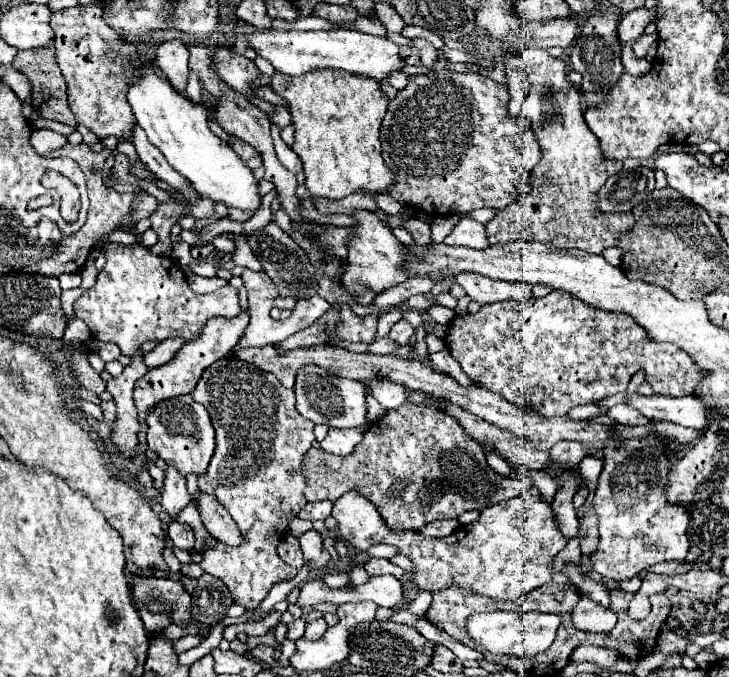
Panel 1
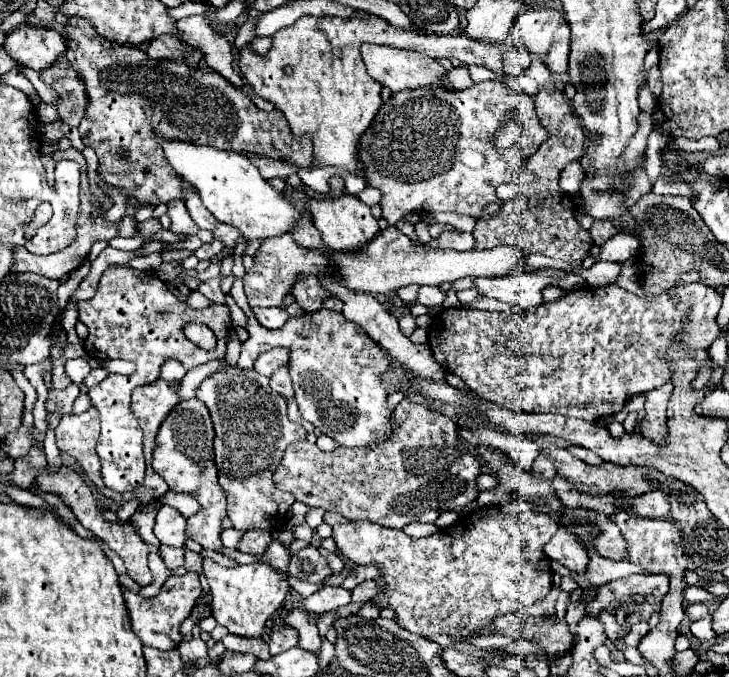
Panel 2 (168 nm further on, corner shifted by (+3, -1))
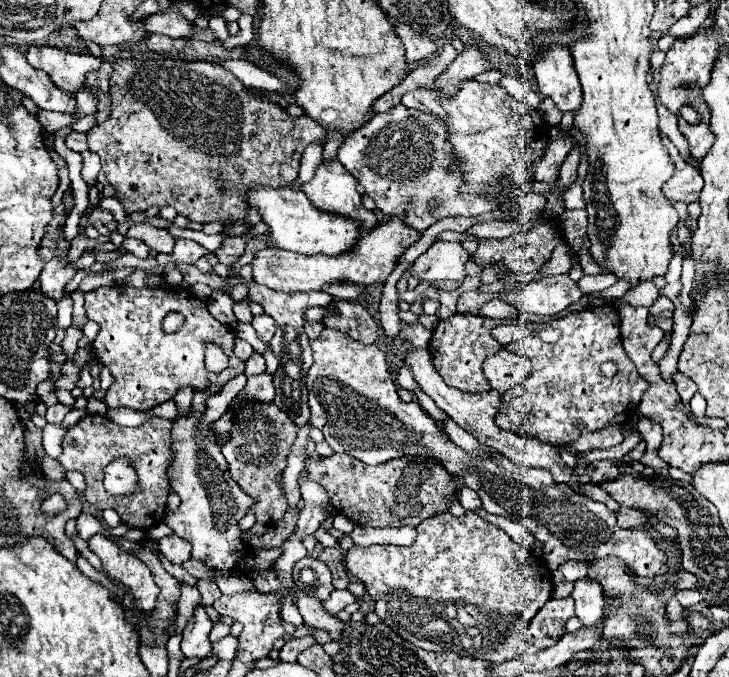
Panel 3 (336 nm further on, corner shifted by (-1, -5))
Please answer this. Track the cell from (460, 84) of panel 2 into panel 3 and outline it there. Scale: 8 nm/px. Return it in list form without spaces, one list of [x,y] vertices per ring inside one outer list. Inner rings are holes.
[[[503,76],[499,85],[513,96],[517,101],[523,102],[526,95],[531,91],[531,84],[529,82],[520,82],[515,77]]]

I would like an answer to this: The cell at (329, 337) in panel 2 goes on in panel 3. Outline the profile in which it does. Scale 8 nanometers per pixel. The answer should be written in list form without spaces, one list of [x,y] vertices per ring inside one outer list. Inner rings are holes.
[[[325,328],[323,334],[311,342],[311,348],[315,358],[307,374],[311,424],[323,432],[333,452],[349,454],[371,466],[401,456],[437,460],[451,476],[459,478],[463,486],[481,496],[483,508],[489,514],[499,514],[523,524],[545,546],[543,558],[551,572],[567,560],[597,560],[603,556],[619,556],[645,578],[669,572],[669,558],[657,540],[639,528],[621,530],[615,514],[605,504],[571,492],[565,484],[557,484],[543,468],[513,464],[503,454],[469,456],[451,442],[417,402],[405,404],[399,400],[397,386],[391,380],[385,354],[379,346],[365,346],[333,328]]]

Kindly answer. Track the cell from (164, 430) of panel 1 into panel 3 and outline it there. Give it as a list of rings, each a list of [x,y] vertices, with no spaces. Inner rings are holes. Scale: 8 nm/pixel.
[[[193,396],[191,414],[173,420],[173,462],[167,468],[167,476],[179,494],[181,504],[177,510],[169,512],[163,522],[173,528],[179,538],[191,542],[191,558],[205,562],[213,570],[231,572],[249,554],[239,520],[253,508],[255,500],[229,476],[227,460],[223,458],[219,444],[211,444],[211,436],[207,436],[207,430],[199,426],[205,400],[205,396]]]

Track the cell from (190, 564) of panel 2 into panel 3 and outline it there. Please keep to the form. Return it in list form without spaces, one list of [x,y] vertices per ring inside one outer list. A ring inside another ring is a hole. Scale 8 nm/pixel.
[[[199,582],[197,588],[201,592],[201,604],[203,606],[211,606],[221,596],[221,592],[219,592],[215,582]]]

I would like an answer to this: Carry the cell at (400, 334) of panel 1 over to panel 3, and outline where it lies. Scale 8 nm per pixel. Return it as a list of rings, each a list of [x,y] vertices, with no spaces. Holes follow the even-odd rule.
[[[417,322],[417,324],[411,324],[411,326],[401,324],[399,338],[411,340],[415,348],[427,348],[429,342],[431,342],[431,336],[433,336],[433,334],[431,334],[423,324],[419,324],[419,322]]]

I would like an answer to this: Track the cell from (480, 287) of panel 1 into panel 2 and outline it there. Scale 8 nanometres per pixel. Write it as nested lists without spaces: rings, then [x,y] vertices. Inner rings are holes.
[[[515,274],[505,278],[475,278],[475,288],[481,296],[489,296],[519,308],[533,308],[543,302],[541,290],[547,288],[547,280],[535,274]]]

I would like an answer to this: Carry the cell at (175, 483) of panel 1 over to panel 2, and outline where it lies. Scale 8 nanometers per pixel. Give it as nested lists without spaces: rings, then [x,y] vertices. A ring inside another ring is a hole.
[[[163,504],[155,520],[155,536],[161,544],[183,546],[185,544],[185,516],[173,506]]]

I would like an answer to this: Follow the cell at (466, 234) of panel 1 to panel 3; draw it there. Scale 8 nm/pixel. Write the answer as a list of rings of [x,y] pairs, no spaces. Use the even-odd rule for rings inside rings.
[[[435,242],[425,254],[421,254],[413,266],[411,274],[421,282],[437,280],[457,280],[465,278],[465,262],[469,260],[467,252],[459,242]]]

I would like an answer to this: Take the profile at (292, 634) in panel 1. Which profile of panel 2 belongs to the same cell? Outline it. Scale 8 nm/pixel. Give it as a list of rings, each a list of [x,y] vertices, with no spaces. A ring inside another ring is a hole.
[[[275,620],[273,622],[273,630],[269,634],[269,648],[271,648],[271,654],[279,654],[283,650],[289,650],[297,646],[297,630],[281,620]]]

